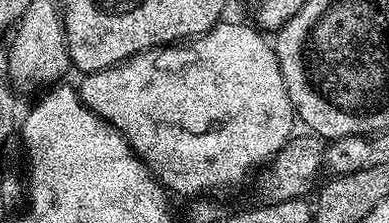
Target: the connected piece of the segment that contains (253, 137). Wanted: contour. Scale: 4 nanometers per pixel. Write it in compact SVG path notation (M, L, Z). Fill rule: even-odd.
M225 19L199 37L186 39L180 43L170 43L145 49L141 53L134 55L134 57L128 57L119 65L112 65L103 71L86 73L80 78L82 80L81 85L79 84L81 101L91 112L102 117L107 124L115 126L127 138L129 145L137 152L138 157L149 166L153 176L165 186L166 190L172 191L174 194L177 192L205 195L208 194L205 193L208 189L229 189L232 185L239 184L252 169L259 168L258 170L260 170L266 162L272 159L289 142L290 137L294 136L295 133L295 129L293 129L293 121L295 125L293 101L290 99L287 87L283 83L281 58L278 50L274 46L272 49L264 41L263 38L265 37L253 25L252 27Z

